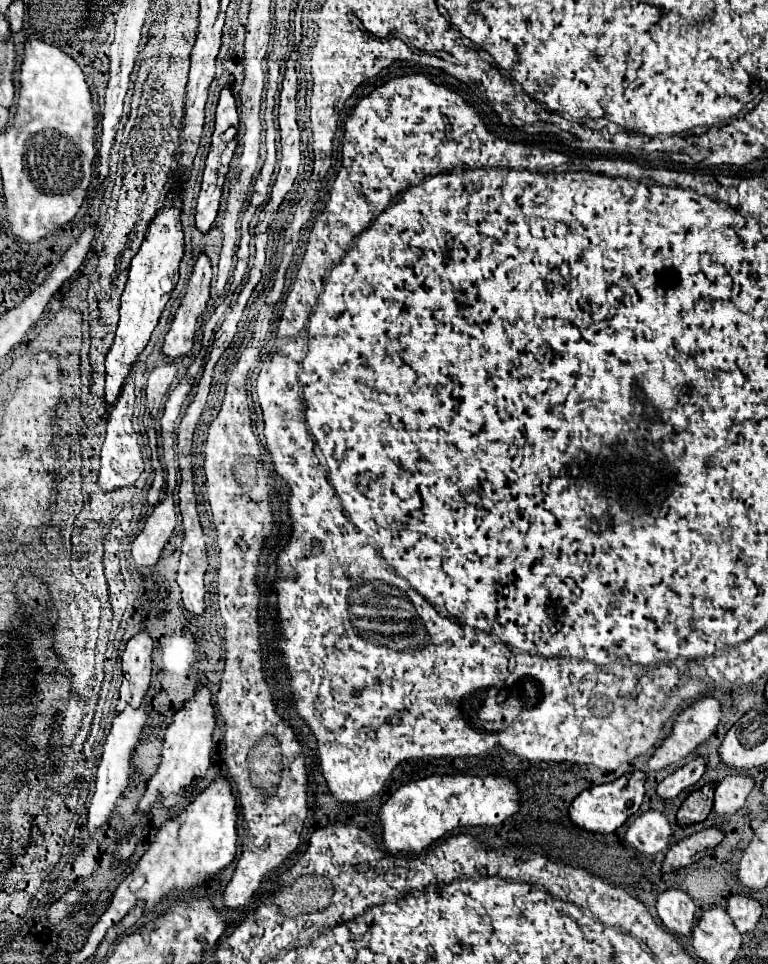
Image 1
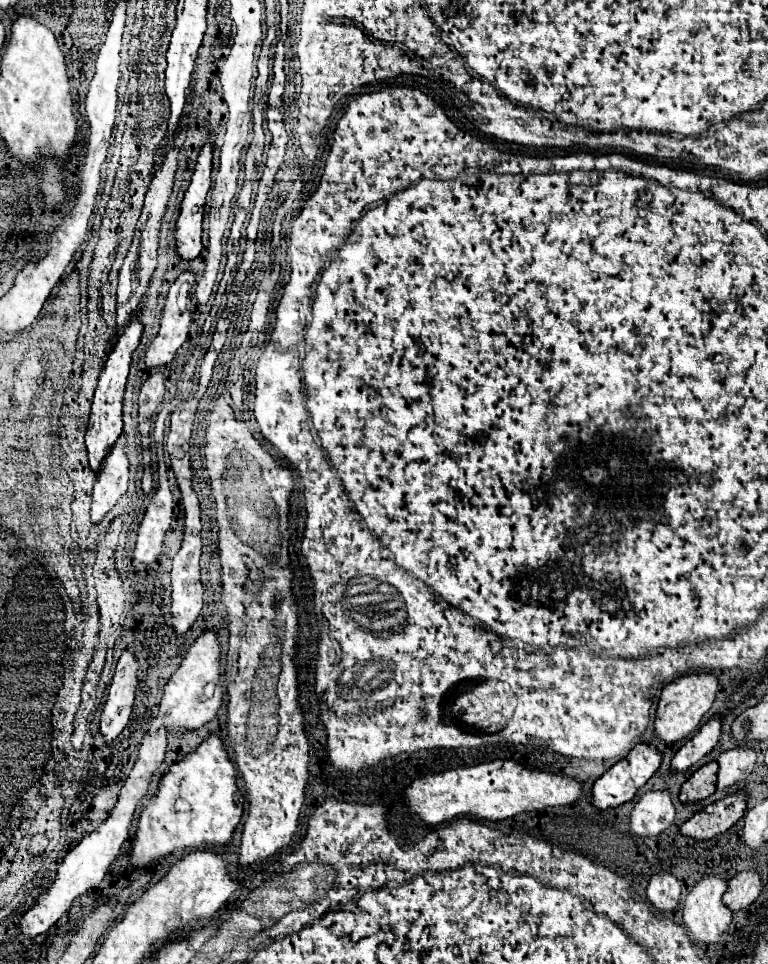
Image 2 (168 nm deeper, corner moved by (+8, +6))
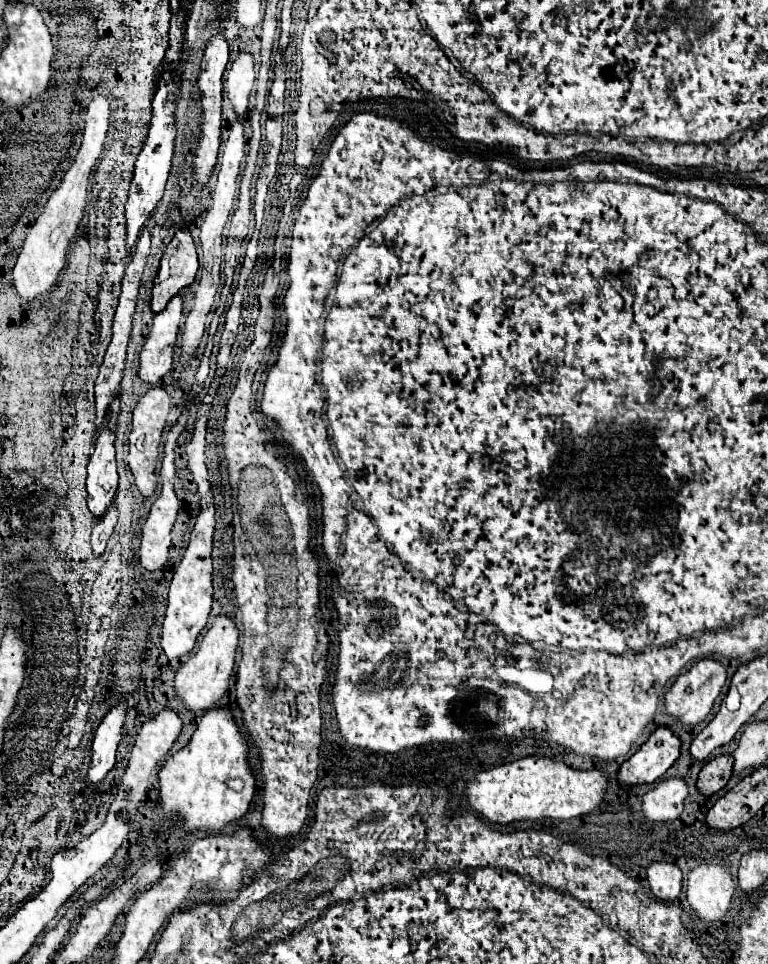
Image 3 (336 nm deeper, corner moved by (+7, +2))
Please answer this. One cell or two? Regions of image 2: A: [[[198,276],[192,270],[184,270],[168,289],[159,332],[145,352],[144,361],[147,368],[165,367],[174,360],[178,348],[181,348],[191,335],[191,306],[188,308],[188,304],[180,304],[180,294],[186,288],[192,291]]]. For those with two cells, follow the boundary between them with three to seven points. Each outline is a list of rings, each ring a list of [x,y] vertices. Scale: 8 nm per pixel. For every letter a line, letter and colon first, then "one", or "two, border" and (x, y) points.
A: one

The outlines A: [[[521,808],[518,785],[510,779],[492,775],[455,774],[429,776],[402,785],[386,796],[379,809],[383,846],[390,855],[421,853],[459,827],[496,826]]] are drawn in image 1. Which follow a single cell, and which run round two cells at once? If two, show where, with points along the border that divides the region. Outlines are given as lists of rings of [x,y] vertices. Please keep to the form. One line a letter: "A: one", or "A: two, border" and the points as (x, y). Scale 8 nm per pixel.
A: one

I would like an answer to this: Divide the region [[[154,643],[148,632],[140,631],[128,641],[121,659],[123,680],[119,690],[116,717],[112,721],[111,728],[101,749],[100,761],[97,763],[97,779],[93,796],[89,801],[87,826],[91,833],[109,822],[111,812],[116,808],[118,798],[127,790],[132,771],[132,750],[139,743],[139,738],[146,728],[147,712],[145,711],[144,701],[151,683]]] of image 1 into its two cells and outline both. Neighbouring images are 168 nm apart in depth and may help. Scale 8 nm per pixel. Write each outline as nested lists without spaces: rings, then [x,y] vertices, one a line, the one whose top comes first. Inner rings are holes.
[[[140,631],[128,641],[121,659],[123,680],[116,713],[127,707],[137,709],[144,705],[151,683],[154,643],[146,631]]]
[[[145,704],[137,709],[134,709],[134,707],[125,708],[123,712],[116,713],[116,717],[112,721],[111,728],[101,749],[100,761],[97,763],[97,779],[93,796],[89,801],[87,826],[91,833],[109,822],[111,812],[116,808],[118,798],[127,790],[132,771],[132,750],[139,743],[141,735],[143,735],[146,722],[147,712],[145,711]]]

